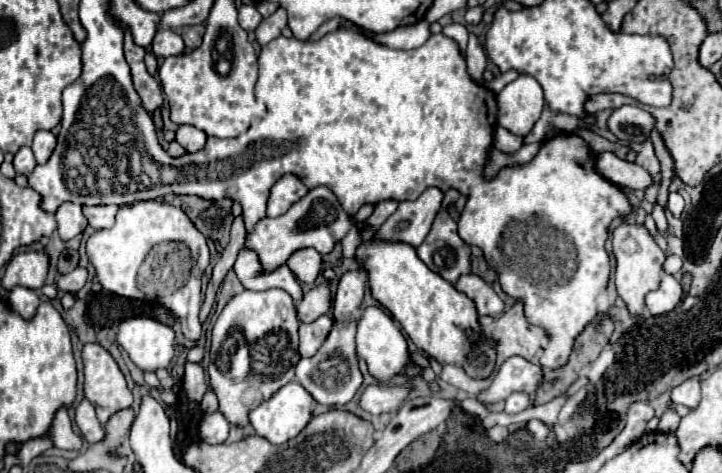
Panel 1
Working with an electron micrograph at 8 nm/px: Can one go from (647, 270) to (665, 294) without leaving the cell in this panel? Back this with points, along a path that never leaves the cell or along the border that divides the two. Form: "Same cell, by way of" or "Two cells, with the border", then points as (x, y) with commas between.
Two cells, with the border (645, 314), (645, 296), (649, 292), (657, 290), (661, 281), (661, 274), (664, 271)

